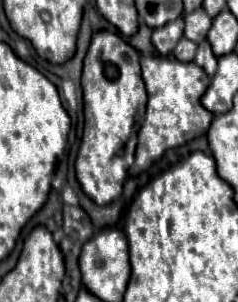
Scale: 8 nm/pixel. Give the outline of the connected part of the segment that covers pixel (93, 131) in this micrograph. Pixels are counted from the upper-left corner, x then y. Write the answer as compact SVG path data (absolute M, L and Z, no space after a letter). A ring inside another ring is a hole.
M114 31L92 35L82 69L84 135L76 157L76 177L84 193L98 205L108 205L122 193L128 167L134 163L136 135L146 113L146 87L140 71L140 53Z

